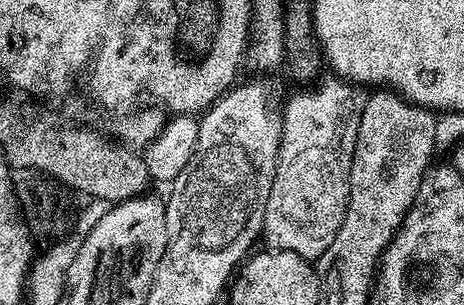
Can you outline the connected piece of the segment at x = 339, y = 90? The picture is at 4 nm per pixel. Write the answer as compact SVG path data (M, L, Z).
M334 74L324 75L312 88L312 92L289 97L287 109L281 112L283 140L269 202L265 202L262 239L267 240L268 249L292 252L314 262L337 238L345 218L357 126L361 126L368 93L360 85Z

